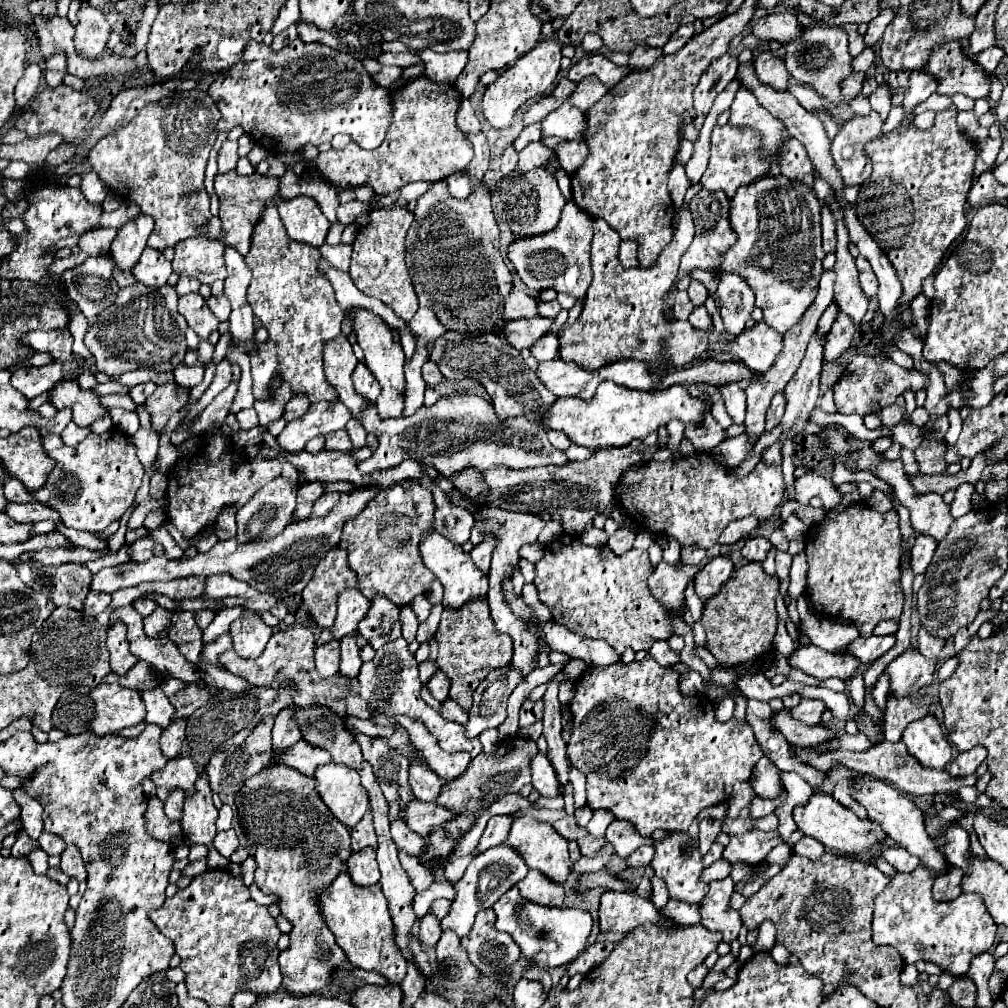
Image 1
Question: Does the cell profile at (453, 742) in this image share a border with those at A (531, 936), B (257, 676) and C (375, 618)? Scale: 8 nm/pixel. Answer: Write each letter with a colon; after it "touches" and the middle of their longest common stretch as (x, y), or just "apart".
A: apart
B: touches (358, 686)
C: touches (387, 642)

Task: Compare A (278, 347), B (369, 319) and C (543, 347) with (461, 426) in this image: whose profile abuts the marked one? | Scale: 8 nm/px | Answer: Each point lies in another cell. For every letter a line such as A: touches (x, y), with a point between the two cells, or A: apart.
A: touches (324, 367)
B: touches (381, 417)
C: apart

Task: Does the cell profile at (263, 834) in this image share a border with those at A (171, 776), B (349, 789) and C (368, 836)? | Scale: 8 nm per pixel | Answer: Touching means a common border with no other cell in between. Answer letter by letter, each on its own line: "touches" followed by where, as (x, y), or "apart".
A: apart
B: touches (327, 806)
C: touches (350, 840)

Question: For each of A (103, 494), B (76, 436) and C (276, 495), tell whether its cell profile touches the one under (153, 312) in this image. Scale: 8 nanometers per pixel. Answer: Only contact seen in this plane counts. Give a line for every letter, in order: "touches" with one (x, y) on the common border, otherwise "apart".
A: apart
B: apart
C: apart

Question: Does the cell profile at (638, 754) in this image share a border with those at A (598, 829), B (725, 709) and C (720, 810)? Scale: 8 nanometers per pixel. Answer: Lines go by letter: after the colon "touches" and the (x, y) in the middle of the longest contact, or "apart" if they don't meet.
A: touches (606, 810)
B: touches (717, 718)
C: touches (709, 806)

